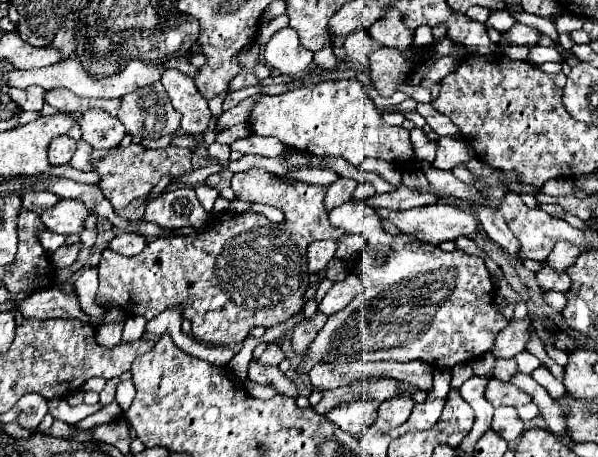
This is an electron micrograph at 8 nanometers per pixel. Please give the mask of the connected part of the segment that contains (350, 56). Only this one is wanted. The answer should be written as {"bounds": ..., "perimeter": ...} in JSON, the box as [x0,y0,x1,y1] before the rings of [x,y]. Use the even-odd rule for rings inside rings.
{"bounds":[342,29,382,67],"perimeter":[[[360,29],[360,31],[354,31],[352,35],[346,37],[342,49],[346,51],[346,63],[352,63],[352,65],[358,65],[358,67],[368,67],[368,57],[372,51],[380,49],[382,45],[380,43],[372,43],[370,35],[366,29]]]}

